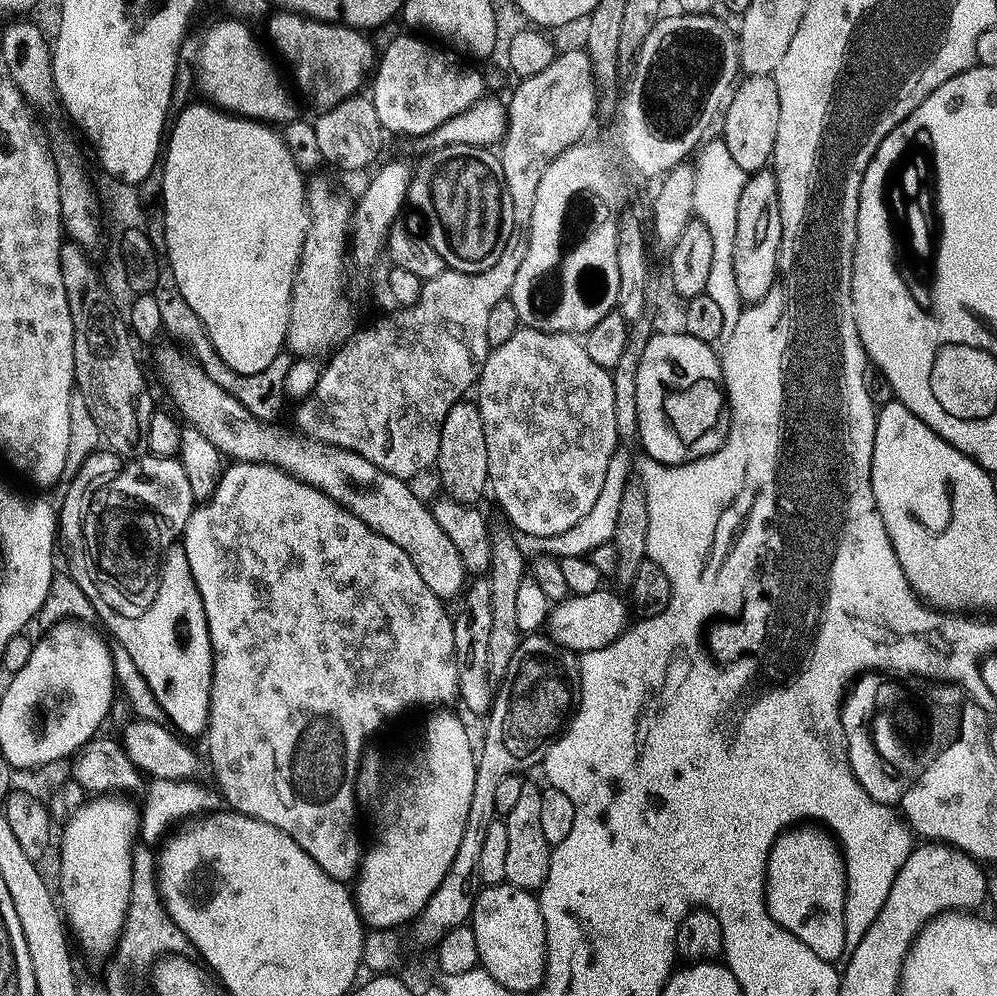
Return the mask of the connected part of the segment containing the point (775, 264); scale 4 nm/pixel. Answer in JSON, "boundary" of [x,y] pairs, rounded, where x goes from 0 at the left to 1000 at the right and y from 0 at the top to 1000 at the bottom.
{"boundary":[[[774,171],[755,173],[740,203],[740,231],[736,231],[736,279],[747,306],[759,305],[778,286],[784,247],[784,219],[780,203],[780,183]]]}

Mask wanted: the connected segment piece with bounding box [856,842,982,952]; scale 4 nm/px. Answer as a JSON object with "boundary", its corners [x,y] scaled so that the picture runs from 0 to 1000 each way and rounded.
{"boundary":[[[923,845],[901,873],[896,889],[877,926],[859,951],[863,956],[911,956],[922,936],[947,916],[979,918],[984,914],[984,866],[952,847]]]}

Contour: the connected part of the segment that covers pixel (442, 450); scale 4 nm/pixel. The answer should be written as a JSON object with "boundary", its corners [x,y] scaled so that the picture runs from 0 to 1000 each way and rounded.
{"boundary":[[[472,401],[461,402],[451,408],[447,424],[443,424],[443,444],[439,446],[439,460],[435,467],[441,473],[444,493],[454,502],[476,507],[490,493],[489,461],[487,460],[487,432],[483,429],[481,409]]]}

